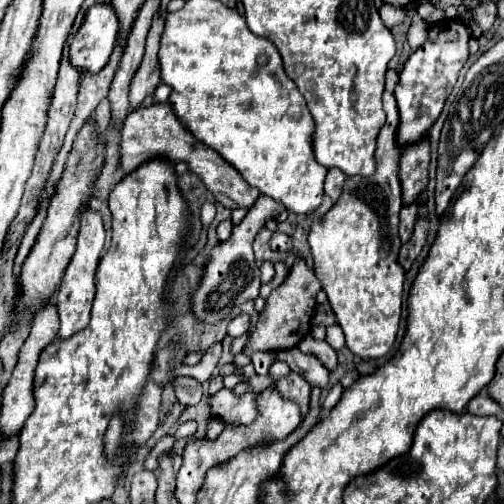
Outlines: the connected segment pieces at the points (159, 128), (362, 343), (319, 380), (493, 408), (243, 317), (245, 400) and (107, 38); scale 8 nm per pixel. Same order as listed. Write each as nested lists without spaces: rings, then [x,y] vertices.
[[[152,104],[150,108],[132,110],[122,124],[120,136],[122,136],[120,140],[122,172],[132,172],[138,164],[146,162],[148,158],[162,156],[172,162],[186,162],[188,168],[192,168],[192,172],[196,172],[202,178],[202,182],[218,198],[218,202],[230,210],[250,208],[260,196],[256,188],[248,186],[248,182],[240,178],[240,174],[224,158],[220,158],[220,154],[216,154],[212,148],[208,148],[204,142],[192,136],[192,132],[178,120],[178,116],[174,116],[174,110],[170,104]]]
[[[384,92],[384,112],[388,118],[376,146],[376,174],[362,182],[360,178],[348,178],[334,208],[322,220],[314,222],[308,234],[316,278],[344,330],[346,346],[360,358],[382,358],[390,352],[398,336],[402,314],[404,268],[398,264],[402,246],[398,236],[402,208],[398,174],[402,148],[398,144],[400,114],[392,92]]]
[[[292,348],[292,350],[282,350],[276,354],[278,360],[284,360],[292,372],[300,374],[302,378],[306,378],[306,382],[310,382],[312,386],[318,388],[326,388],[328,386],[328,370],[318,362],[316,356],[310,354],[302,354],[300,350]]]
[[[484,392],[476,394],[476,396],[468,402],[466,410],[468,410],[470,414],[474,414],[474,416],[502,416],[500,406],[498,406],[494,400],[490,400],[488,394],[484,394]]]
[[[246,312],[238,314],[230,324],[228,324],[228,334],[238,338],[238,336],[244,336],[246,332],[250,330],[250,316]]]
[[[222,388],[212,398],[212,414],[224,418],[226,422],[250,424],[260,414],[260,410],[258,410],[258,398],[260,398],[260,392],[234,394],[232,388]]]
[[[94,4],[70,44],[70,62],[92,74],[100,72],[110,60],[116,38],[118,18],[112,4]]]

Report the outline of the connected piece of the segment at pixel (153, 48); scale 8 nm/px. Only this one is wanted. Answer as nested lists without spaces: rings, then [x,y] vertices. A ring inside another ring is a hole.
[[[158,12],[154,16],[152,28],[146,38],[146,54],[136,70],[132,82],[130,82],[130,106],[136,108],[148,94],[156,90],[160,84],[160,62],[158,62],[158,48],[160,48],[160,38],[164,34],[164,14]]]

